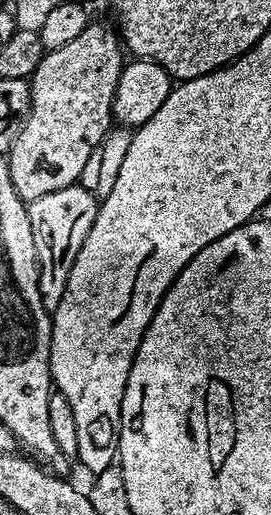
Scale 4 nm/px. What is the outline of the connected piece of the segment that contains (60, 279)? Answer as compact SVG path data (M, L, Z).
M75 185L44 193L44 197L29 200L28 219L31 222L32 237L35 239L35 252L38 255L36 278L43 305L50 313L57 311L72 273L72 265L92 229L98 216L99 200L88 186Z

